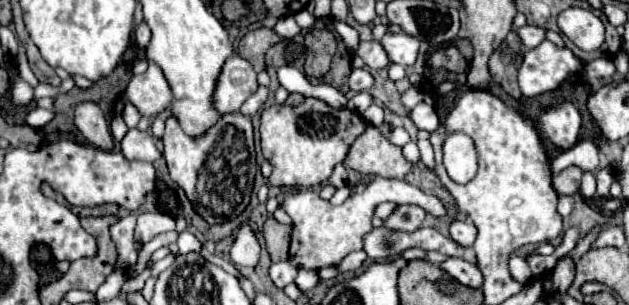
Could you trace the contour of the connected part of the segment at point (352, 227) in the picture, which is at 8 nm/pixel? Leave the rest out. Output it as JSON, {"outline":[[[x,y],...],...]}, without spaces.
{"outline":[[[374,178],[364,192],[350,196],[344,204],[332,206],[328,200],[322,200],[319,192],[308,190],[298,192],[294,196],[288,196],[284,200],[284,210],[294,222],[292,230],[292,244],[290,244],[290,262],[296,268],[324,268],[324,266],[336,266],[340,260],[352,252],[360,250],[364,236],[372,230],[372,212],[376,204],[380,202],[398,202],[398,204],[418,204],[422,208],[428,206],[428,202],[438,202],[434,196],[424,194],[416,186],[404,182],[404,180],[388,180],[388,178]]]}

